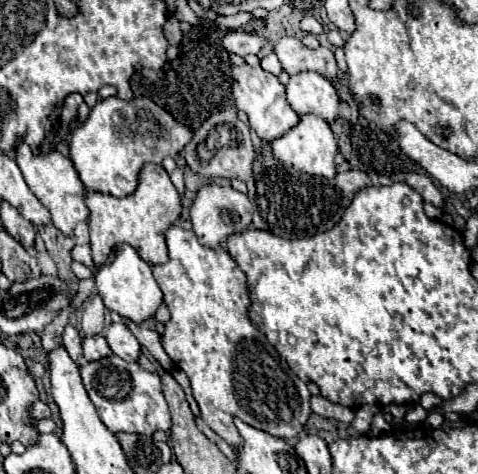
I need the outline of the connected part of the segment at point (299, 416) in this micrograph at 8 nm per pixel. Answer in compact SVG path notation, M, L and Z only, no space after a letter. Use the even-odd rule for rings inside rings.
M172 226L166 232L168 262L152 266L164 292L170 320L162 334L164 352L188 374L202 420L230 446L242 442L232 416L276 438L298 436L312 410L310 392L250 318L250 294L244 272L222 246L200 246L192 230Z

